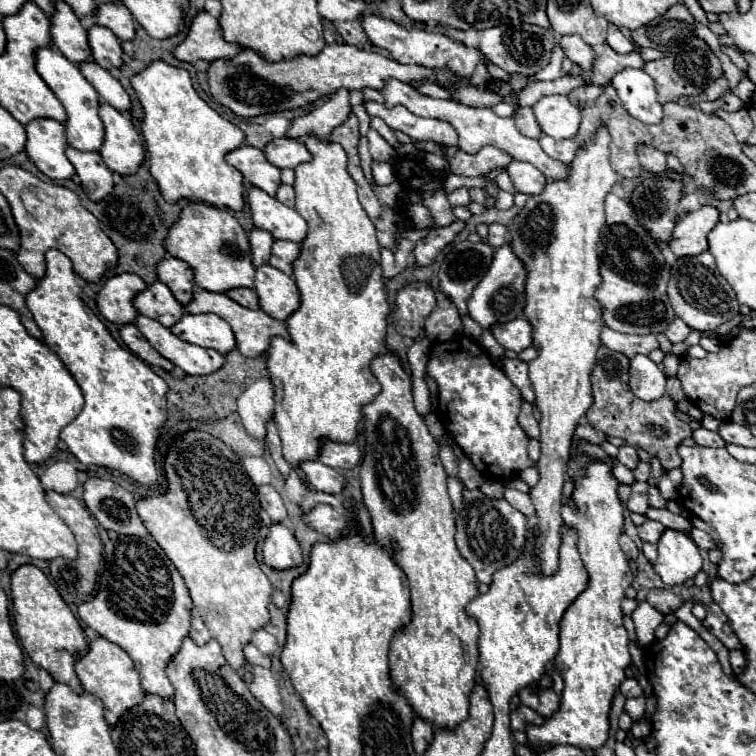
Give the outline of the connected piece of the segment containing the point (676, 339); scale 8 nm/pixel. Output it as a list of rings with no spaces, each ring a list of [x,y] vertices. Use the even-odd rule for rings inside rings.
[[[674,319],[672,323],[670,323],[670,327],[664,331],[664,335],[672,341],[672,343],[680,343],[680,341],[684,341],[688,335],[690,335],[690,327],[682,321],[682,319]]]

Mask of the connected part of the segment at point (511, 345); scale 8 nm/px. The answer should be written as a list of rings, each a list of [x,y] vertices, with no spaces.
[[[524,317],[494,327],[492,335],[504,349],[510,349],[514,353],[520,353],[532,345],[532,325]]]

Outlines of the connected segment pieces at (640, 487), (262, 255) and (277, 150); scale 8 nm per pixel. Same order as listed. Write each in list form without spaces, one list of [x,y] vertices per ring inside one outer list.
[[[632,483],[632,497],[626,503],[626,507],[634,513],[646,513],[648,509],[646,491],[648,491],[648,483]]]
[[[254,229],[250,233],[250,245],[252,245],[252,259],[254,259],[254,267],[262,267],[268,263],[270,253],[272,253],[272,245],[274,245],[274,237],[272,233],[264,231],[264,229]]]
[[[282,137],[282,139],[272,139],[266,149],[264,149],[266,157],[270,163],[274,163],[276,167],[284,169],[290,167],[294,169],[300,163],[306,163],[312,159],[310,151],[306,149],[302,139],[290,139],[290,137]]]

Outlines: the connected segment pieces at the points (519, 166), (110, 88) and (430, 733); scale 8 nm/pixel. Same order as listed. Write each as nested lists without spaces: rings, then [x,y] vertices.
[[[512,161],[508,165],[508,175],[512,179],[512,185],[516,191],[520,193],[528,193],[528,195],[536,195],[544,189],[546,185],[546,177],[532,165],[532,163],[524,163],[524,161]]]
[[[94,61],[80,63],[80,71],[82,71],[82,75],[92,83],[92,87],[98,91],[98,95],[102,97],[102,99],[100,99],[102,103],[112,105],[112,107],[118,109],[118,111],[130,111],[130,109],[132,109],[128,93],[124,91],[124,87],[120,85],[120,81],[110,75],[110,71],[102,69],[102,67],[100,67],[98,63],[94,63]]]
[[[416,717],[412,725],[412,743],[418,755],[422,755],[428,749],[428,745],[432,743],[432,737],[434,737],[434,727],[428,721]]]

